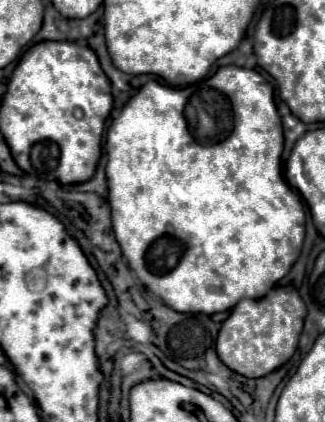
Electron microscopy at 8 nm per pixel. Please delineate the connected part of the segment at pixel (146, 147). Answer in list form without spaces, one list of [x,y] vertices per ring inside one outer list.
[[[222,66],[210,78],[210,86],[216,86],[216,90],[226,94],[230,98],[230,108],[232,108],[230,118],[224,120],[226,124],[222,124],[224,126],[222,132],[228,132],[228,128],[232,128],[230,134],[212,148],[208,148],[208,144],[206,146],[196,144],[194,136],[188,130],[188,122],[184,118],[184,108],[187,104],[187,100],[184,100],[184,90],[182,88],[172,88],[172,86],[162,86],[156,80],[150,80],[148,84],[144,84],[138,90],[138,94],[132,96],[126,102],[122,114],[116,120],[112,120],[112,124],[108,128],[108,134],[106,134],[106,154],[108,154],[106,178],[108,178],[108,202],[110,202],[114,236],[120,244],[120,248],[122,248],[124,258],[128,260],[130,268],[136,272],[140,282],[150,292],[154,292],[158,298],[162,298],[164,304],[168,304],[170,308],[176,308],[178,312],[214,314],[214,312],[224,312],[224,310],[234,308],[238,304],[238,300],[242,300],[242,298],[248,298],[248,296],[250,298],[260,298],[260,296],[264,296],[280,278],[284,278],[288,274],[288,270],[292,268],[292,264],[300,256],[302,240],[305,237],[305,205],[302,204],[302,198],[296,192],[290,190],[290,186],[286,184],[286,180],[282,176],[281,156],[284,134],[282,120],[278,116],[276,104],[274,104],[272,84],[256,70],[248,70],[248,68],[240,68],[240,66]]]

